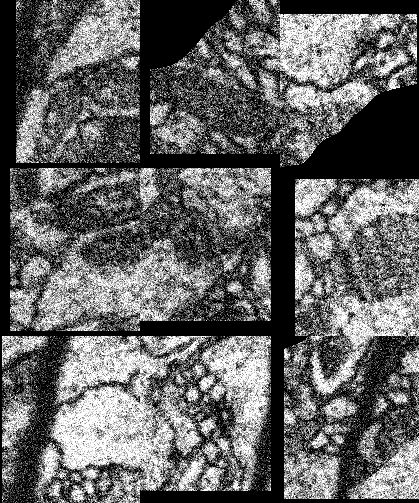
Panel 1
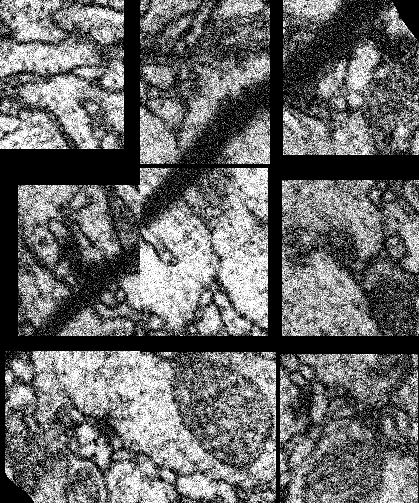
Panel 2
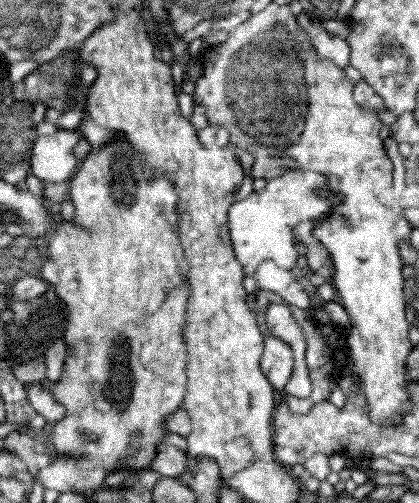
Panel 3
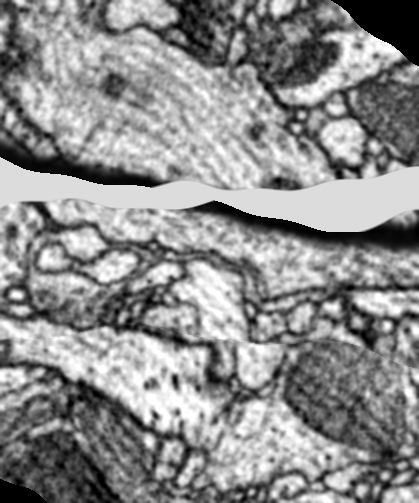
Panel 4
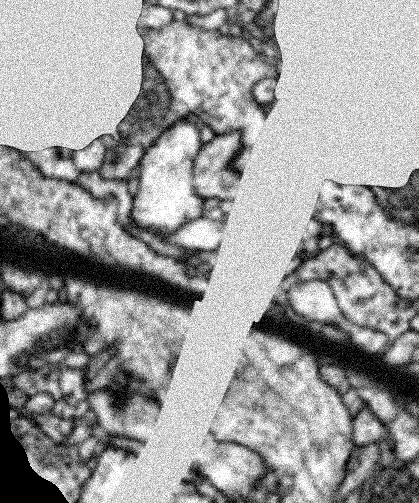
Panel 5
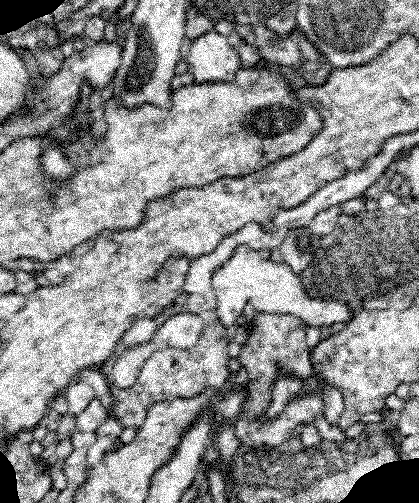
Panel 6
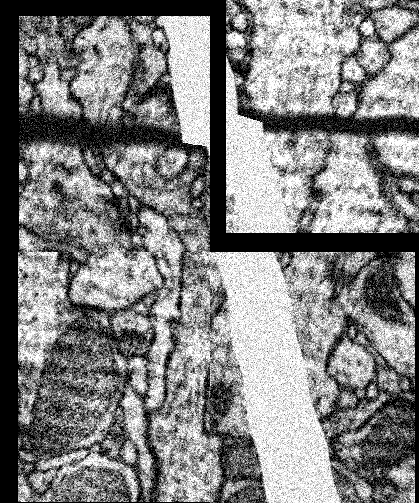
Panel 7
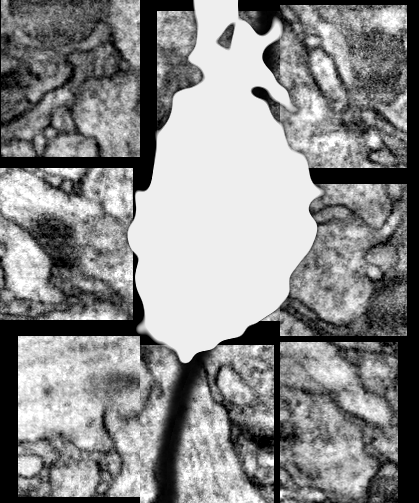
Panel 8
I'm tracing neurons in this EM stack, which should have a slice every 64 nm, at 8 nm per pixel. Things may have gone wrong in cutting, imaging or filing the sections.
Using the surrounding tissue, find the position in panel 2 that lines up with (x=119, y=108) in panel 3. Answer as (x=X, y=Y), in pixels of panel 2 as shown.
(x=350, y=320)

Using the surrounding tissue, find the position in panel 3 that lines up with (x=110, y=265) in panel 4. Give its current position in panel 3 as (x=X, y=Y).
(x=284, y=329)

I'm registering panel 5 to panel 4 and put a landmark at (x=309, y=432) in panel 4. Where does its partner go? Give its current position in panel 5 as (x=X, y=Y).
(x=166, y=65)

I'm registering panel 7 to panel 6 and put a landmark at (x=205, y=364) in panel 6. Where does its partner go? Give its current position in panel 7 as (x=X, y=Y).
(x=128, y=157)

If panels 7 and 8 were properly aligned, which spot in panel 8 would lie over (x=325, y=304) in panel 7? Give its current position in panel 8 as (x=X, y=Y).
(x=106, y=199)

